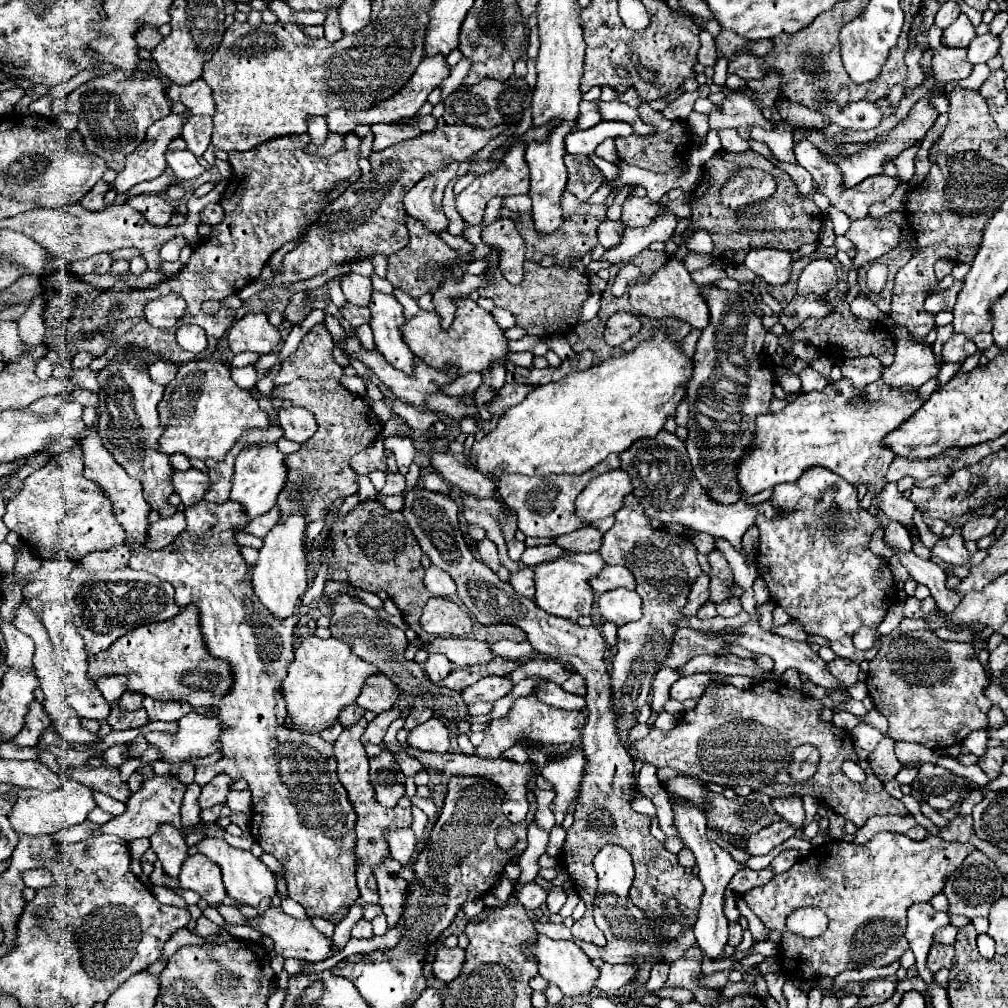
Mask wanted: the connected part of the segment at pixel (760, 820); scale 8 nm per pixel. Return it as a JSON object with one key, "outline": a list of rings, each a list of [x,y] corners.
{"outline":[[[707,792],[705,812],[709,828],[725,834],[755,834],[769,826],[775,816],[771,800],[763,792],[751,792],[731,800],[723,794]]]}

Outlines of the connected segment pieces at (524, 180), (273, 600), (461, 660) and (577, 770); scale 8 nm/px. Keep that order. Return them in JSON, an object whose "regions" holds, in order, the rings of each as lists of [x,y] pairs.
{"regions":[[[[517,142],[515,146],[511,146],[511,150],[505,154],[503,162],[499,164],[497,170],[489,172],[489,174],[483,174],[479,178],[475,178],[461,194],[455,196],[457,200],[457,212],[461,214],[461,218],[467,222],[467,224],[481,224],[483,220],[483,212],[485,212],[485,206],[491,198],[495,196],[515,196],[515,194],[527,194],[529,192],[529,168],[527,168],[527,162],[525,162],[525,144]]],[[[291,514],[281,518],[263,538],[263,548],[259,550],[257,564],[253,568],[253,588],[259,600],[277,616],[287,618],[295,614],[297,604],[307,588],[307,560],[305,560],[305,530],[307,520],[301,514]]],[[[435,638],[429,644],[417,640],[417,646],[427,654],[445,654],[455,666],[465,668],[473,664],[489,664],[495,656],[491,654],[489,644],[471,640],[471,638]]],[[[579,748],[571,750],[561,760],[549,762],[541,770],[541,776],[555,784],[557,796],[555,796],[555,812],[553,814],[555,814],[557,826],[563,824],[563,816],[569,812],[571,800],[577,798],[583,774],[585,774],[585,754]]]]}

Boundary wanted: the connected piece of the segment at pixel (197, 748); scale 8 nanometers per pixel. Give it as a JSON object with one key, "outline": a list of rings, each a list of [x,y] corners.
{"outline":[[[189,712],[179,720],[177,734],[149,732],[147,742],[155,744],[165,762],[183,762],[193,756],[221,752],[221,724],[217,716]]]}

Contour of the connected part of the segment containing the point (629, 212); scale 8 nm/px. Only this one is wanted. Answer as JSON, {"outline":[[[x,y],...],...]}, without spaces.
{"outline":[[[629,196],[623,204],[623,214],[621,220],[625,226],[645,226],[651,224],[655,220],[655,216],[659,216],[665,210],[665,206],[661,202],[651,202],[649,196],[645,198],[635,198]]]}

